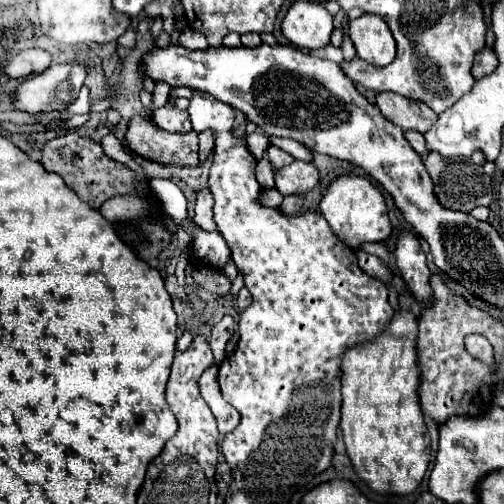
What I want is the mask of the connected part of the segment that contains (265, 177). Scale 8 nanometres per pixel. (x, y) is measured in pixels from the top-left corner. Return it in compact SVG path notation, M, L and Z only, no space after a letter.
M266 158L258 160L256 164L256 180L262 188L274 188L274 170Z

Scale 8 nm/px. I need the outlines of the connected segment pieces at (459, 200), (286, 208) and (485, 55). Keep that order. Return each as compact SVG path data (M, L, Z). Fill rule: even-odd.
M428 154L424 160L424 166L434 182L434 194L438 202L444 208L458 210L458 212L470 212L476 206L490 206L494 192L492 192L492 178L472 160L462 160L462 158L448 158L444 160L442 156Z
M286 196L280 210L282 210L282 214L286 214L286 216L300 214L300 212L302 212L302 198L298 198L298 196Z
M484 46L480 52L476 52L476 58L474 58L474 66L472 66L472 76L476 80L492 74L498 66L498 58L496 58L496 52L494 48L490 46Z

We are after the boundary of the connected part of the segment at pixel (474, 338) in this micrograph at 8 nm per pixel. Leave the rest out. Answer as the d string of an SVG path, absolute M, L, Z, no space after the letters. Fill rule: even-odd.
M470 334L466 340L464 340L464 344L466 344L466 350L474 356L474 358L478 358L480 362L484 362L484 364L490 364L494 358L492 358L492 346L490 346L490 342L484 338L484 336L480 336L480 334Z

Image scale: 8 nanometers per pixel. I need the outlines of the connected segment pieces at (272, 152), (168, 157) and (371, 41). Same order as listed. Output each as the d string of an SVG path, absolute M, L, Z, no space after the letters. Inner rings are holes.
M270 146L270 148L266 150L266 154L268 154L268 160L272 162L274 168L282 168L282 166L294 162L294 158L292 158L288 152L284 152L284 150L276 148L276 146Z
M156 82L154 94L152 94L152 98L154 98L152 104L148 108L144 108L140 114L130 118L124 140L134 154L138 154L146 160L152 160L152 162L158 162L158 164L172 164L172 166L196 166L198 164L198 134L194 130L188 132L188 134L170 134L170 132L160 130L152 122L156 102L168 102L168 92L170 92L170 88L164 82Z
M362 14L350 20L350 40L356 46L358 58L374 66L388 66L396 56L396 42L388 24L376 14Z

